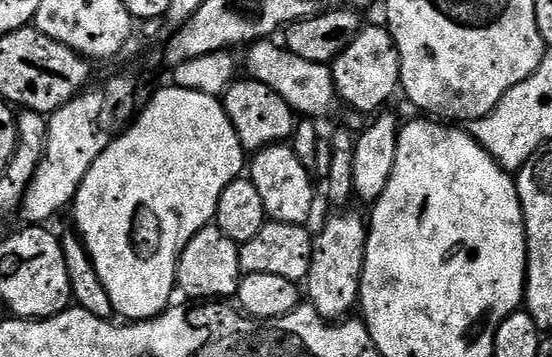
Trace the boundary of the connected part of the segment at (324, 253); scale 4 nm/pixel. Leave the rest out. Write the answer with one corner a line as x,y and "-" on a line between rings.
342,210
322,228
322,233
314,236
314,253
308,266
308,274
304,281
304,292
308,295
310,305
325,320
341,322
351,315
350,312
359,307
358,291
364,270
364,254
366,253
366,233
368,220
365,215
355,210

